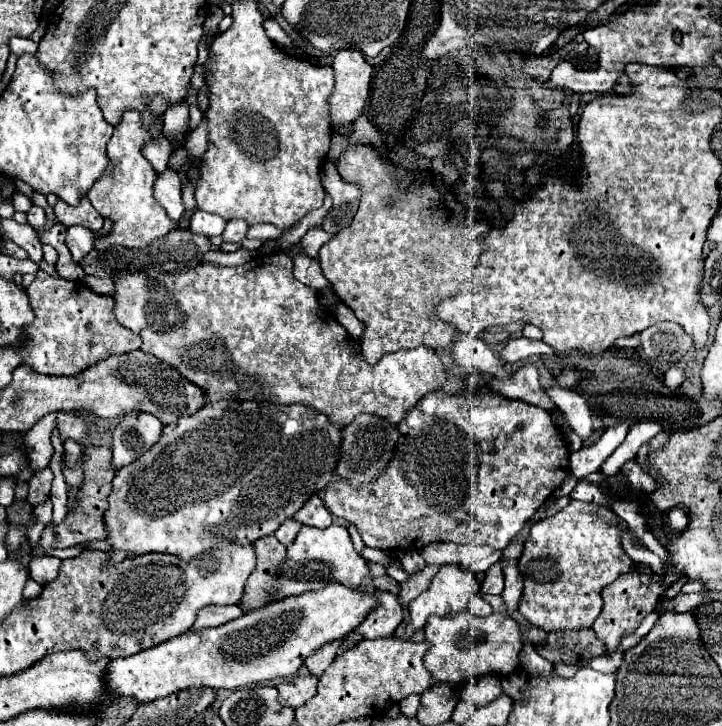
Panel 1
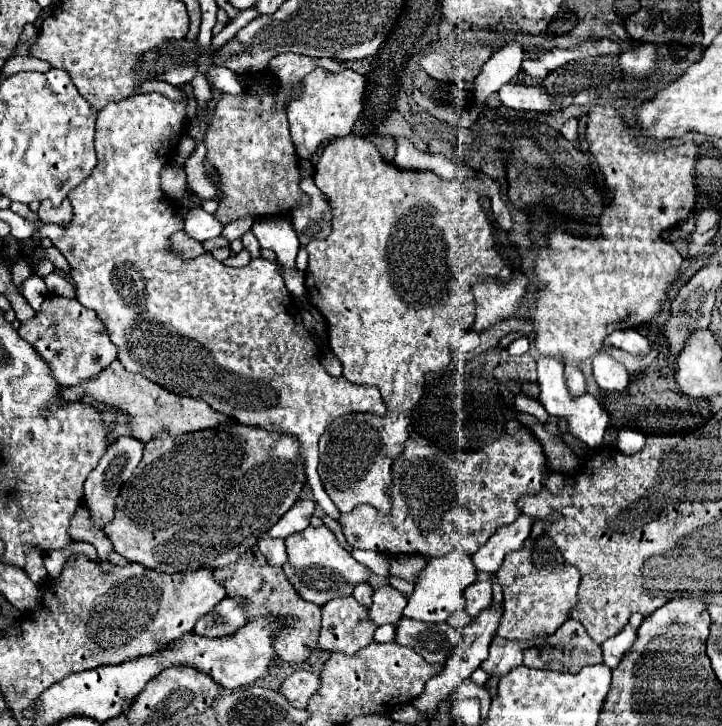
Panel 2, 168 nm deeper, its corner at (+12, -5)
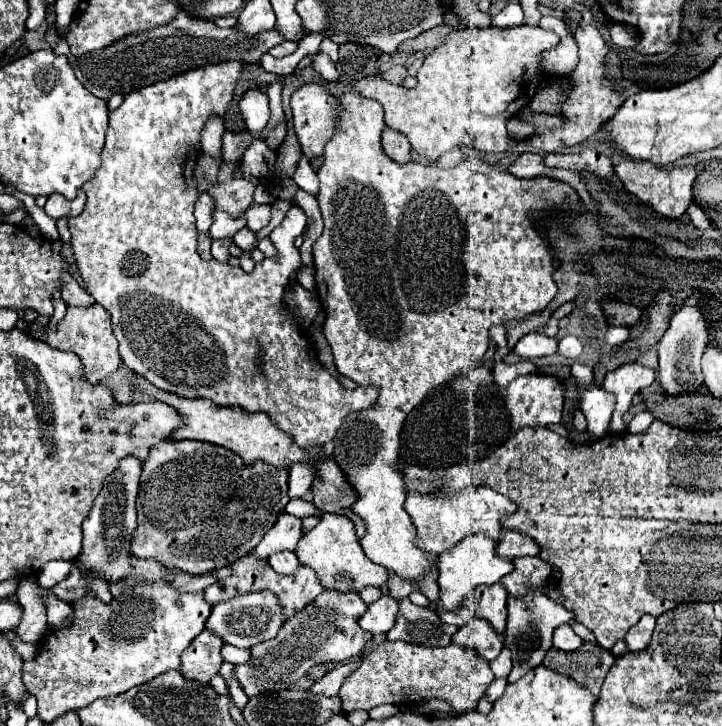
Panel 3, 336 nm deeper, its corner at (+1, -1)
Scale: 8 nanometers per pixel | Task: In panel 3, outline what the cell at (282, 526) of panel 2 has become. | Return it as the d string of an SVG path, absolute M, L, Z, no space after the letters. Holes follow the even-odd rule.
M283 512L275 522L275 526L255 546L255 550L251 550L251 556L267 562L269 556L275 552L295 550L299 538L301 538L301 520L297 516Z

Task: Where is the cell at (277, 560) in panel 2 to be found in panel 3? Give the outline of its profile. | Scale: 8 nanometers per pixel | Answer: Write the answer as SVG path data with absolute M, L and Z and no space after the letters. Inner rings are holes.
M277 552L269 558L269 564L275 572L279 572L283 576L289 576L299 568L299 560L293 552Z

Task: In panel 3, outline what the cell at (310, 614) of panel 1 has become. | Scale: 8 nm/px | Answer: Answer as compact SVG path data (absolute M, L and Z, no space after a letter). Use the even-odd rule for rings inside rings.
M225 644L225 646L223 646L221 656L223 656L223 660L227 660L227 662L231 662L231 664L249 662L249 650L243 650L243 648L237 648L237 646L231 644Z

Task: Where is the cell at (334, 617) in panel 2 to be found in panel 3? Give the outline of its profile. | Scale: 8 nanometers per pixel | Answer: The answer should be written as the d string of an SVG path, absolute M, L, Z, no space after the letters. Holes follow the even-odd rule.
M323 590L307 610L289 618L279 634L273 640L251 646L251 662L243 666L233 666L233 676L239 686L245 690L247 698L255 698L267 692L279 692L293 686L303 678L309 668L325 662L345 662L357 658L365 642L371 640L371 634L361 630L359 618L365 614L367 604L359 598L357 592L335 592Z

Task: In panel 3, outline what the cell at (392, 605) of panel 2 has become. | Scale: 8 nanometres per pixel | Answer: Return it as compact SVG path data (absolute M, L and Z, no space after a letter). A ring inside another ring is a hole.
M381 596L367 608L363 618L359 620L359 626L373 636L387 634L395 624L395 616L397 616L397 600L391 596Z

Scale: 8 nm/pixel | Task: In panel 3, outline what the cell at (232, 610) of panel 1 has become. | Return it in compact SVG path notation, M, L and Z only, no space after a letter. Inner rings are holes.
M255 592L255 594L243 594L237 598L231 598L227 602L217 604L211 610L211 616L207 618L207 628L219 634L227 644L233 644L237 648L251 648L263 640L275 638L281 624L283 624L283 610L279 606L279 600L271 592Z

